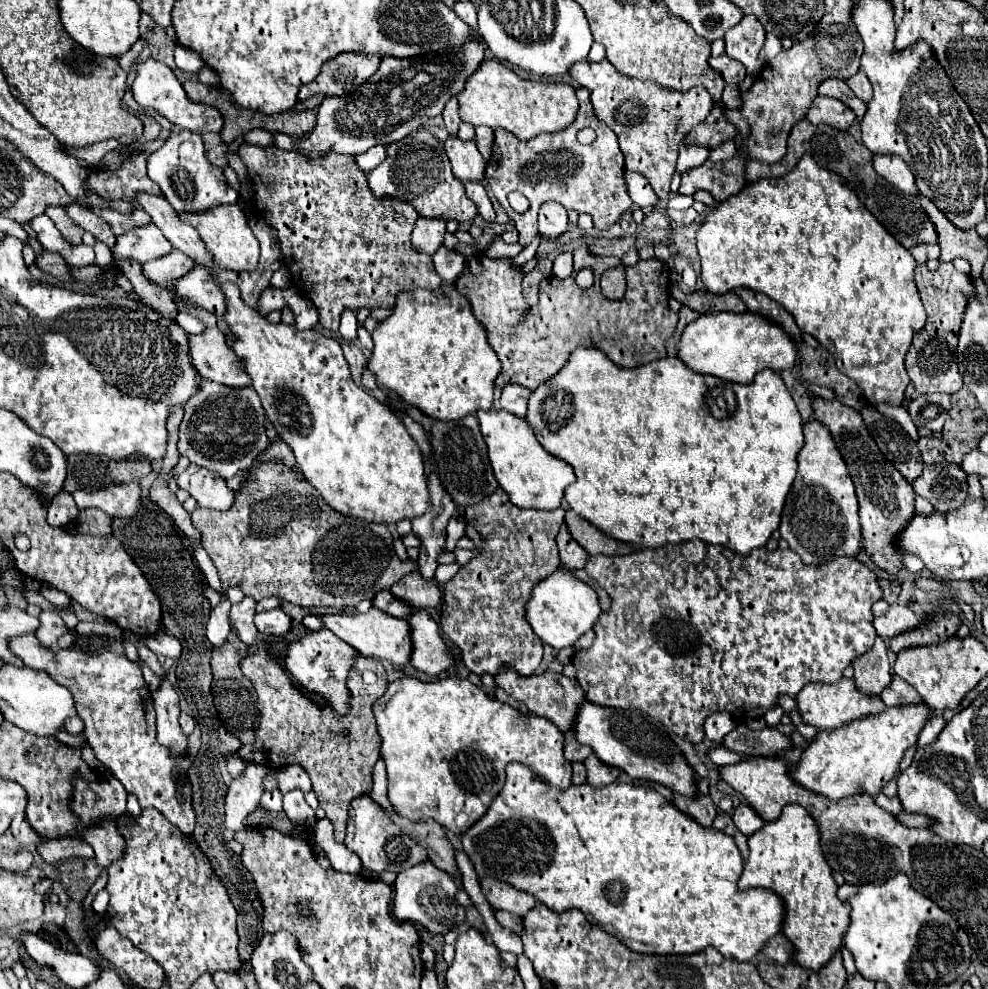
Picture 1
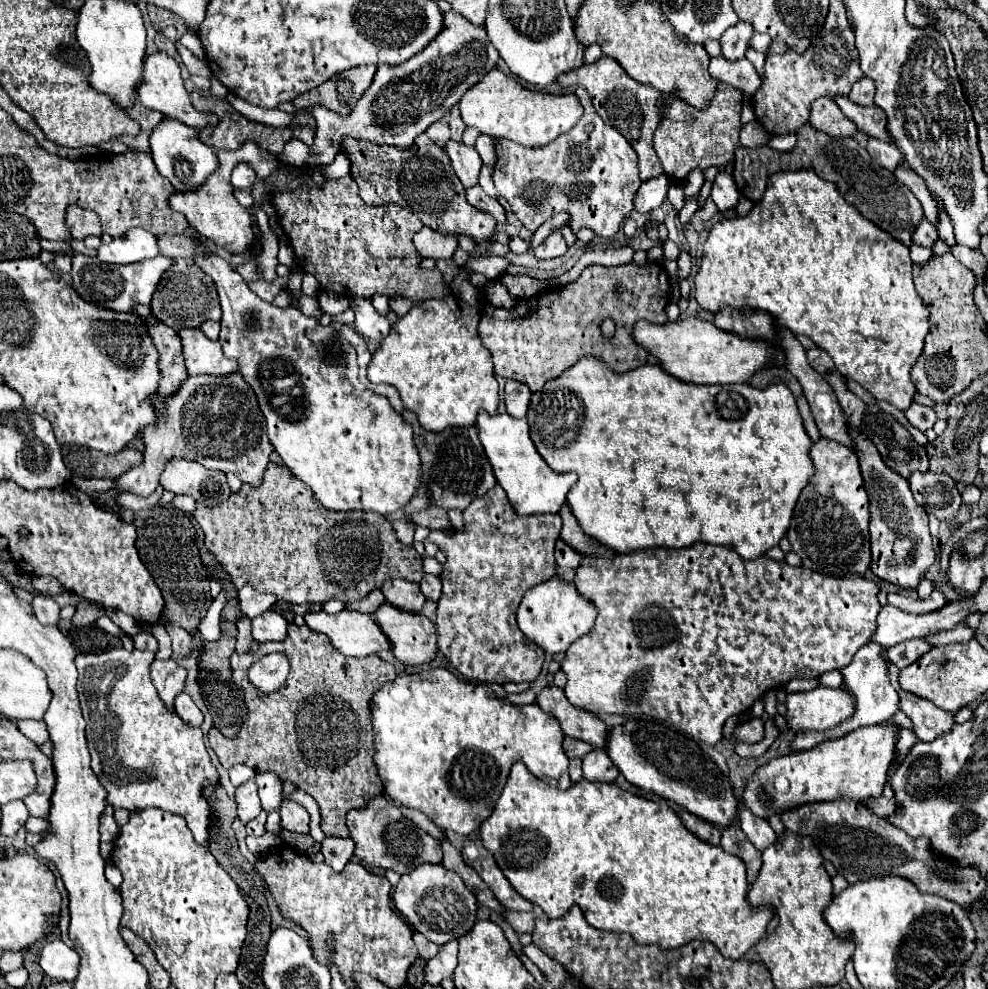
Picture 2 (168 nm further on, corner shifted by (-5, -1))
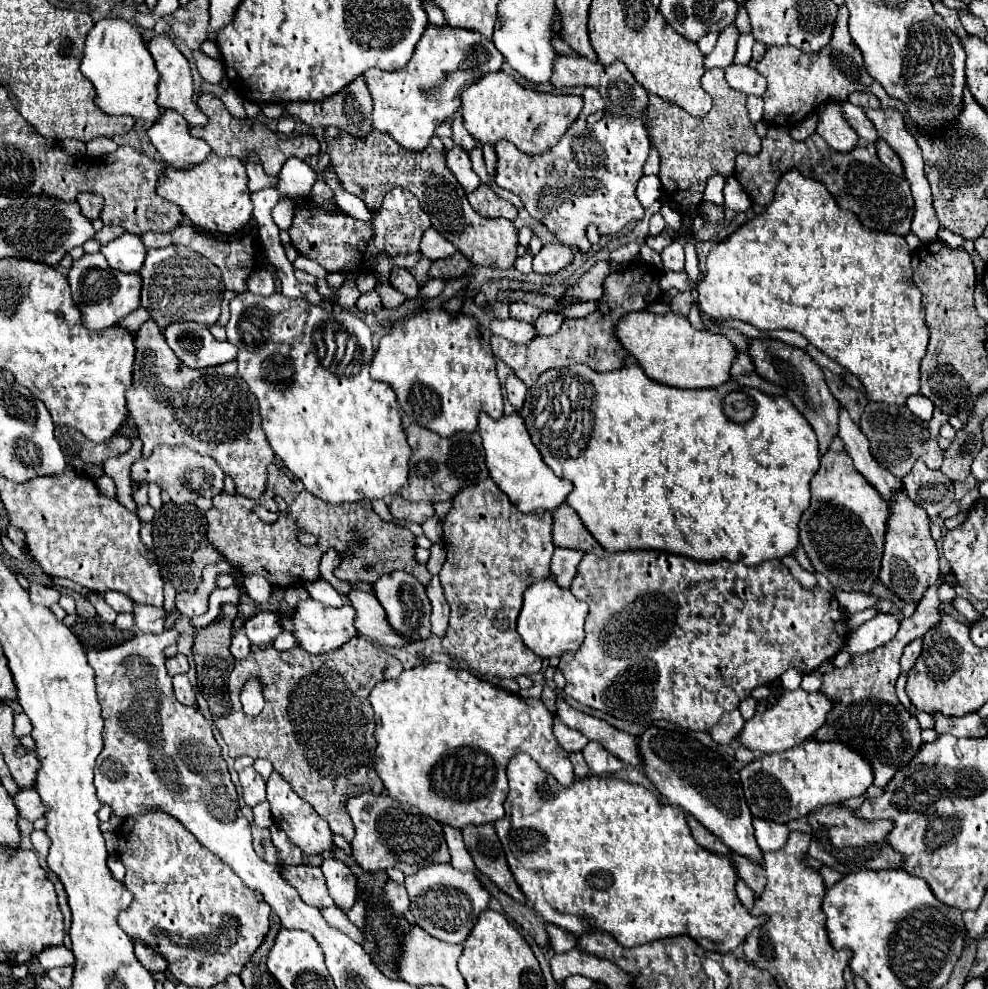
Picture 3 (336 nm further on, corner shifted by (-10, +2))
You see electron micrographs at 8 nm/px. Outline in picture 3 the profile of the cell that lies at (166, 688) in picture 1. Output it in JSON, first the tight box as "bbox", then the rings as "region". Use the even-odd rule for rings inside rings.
{"bbox":[166,654,188,676],"region":[[[176,654],[176,656],[172,656],[172,658],[166,660],[166,668],[168,668],[170,676],[184,674],[184,672],[188,672],[188,660],[186,660],[184,654]]]}

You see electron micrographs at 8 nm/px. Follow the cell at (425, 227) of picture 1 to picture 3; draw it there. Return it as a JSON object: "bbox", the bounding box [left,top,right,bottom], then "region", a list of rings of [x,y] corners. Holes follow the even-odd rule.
{"bbox":[420,228,456,260],"region":[[[428,228],[422,236],[422,242],[420,242],[420,254],[430,258],[430,260],[442,260],[442,258],[448,258],[456,252],[456,248],[444,238],[440,236],[434,228]]]}

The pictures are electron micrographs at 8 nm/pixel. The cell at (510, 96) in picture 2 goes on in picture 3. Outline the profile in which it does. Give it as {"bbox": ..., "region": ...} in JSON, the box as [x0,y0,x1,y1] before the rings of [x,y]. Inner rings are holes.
{"bbox":[462,72,580,154],"region":[[[504,72],[488,74],[462,92],[464,128],[474,140],[482,144],[496,144],[504,138],[526,154],[540,154],[546,148],[552,148],[578,118],[580,110],[580,96],[558,96],[528,90],[516,84],[514,78]]]}

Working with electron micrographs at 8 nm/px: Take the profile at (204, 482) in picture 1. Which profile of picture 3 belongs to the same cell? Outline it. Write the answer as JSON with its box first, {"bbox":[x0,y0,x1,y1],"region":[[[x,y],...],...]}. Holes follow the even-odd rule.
{"bbox":[130,446,224,504],"region":[[[158,446],[148,458],[140,458],[132,464],[130,468],[130,478],[132,482],[154,482],[162,490],[166,490],[172,498],[174,504],[186,504],[186,502],[196,502],[200,496],[214,498],[218,492],[222,492],[222,480],[224,472],[218,468],[218,464],[210,456],[202,456],[190,448],[184,446]]]}

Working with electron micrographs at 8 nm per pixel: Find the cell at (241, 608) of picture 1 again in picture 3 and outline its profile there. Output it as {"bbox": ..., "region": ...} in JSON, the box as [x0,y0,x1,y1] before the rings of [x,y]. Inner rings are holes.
{"bbox":[230,630,250,660],"region":[[[240,630],[234,638],[232,638],[232,646],[230,652],[236,660],[244,660],[250,654],[250,640],[246,638],[246,634]]]}

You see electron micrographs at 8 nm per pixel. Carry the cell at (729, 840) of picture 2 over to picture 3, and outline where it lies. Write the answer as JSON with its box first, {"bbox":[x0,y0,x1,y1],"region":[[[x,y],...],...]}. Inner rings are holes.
{"bbox":[730,852,766,898],"region":[[[730,852],[730,856],[732,856],[732,860],[736,862],[736,868],[738,868],[740,876],[744,878],[746,886],[748,886],[748,888],[754,892],[754,896],[758,898],[758,896],[764,892],[764,886],[766,886],[764,868],[762,868],[762,866],[758,866],[756,862],[748,860],[748,858],[742,858],[742,856],[734,854],[734,852]]]}

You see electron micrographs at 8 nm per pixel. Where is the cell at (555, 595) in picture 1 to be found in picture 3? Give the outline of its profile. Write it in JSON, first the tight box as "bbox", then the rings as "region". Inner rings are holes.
{"bbox":[518,580,588,658],"region":[[[540,580],[524,592],[524,604],[518,616],[518,634],[526,648],[530,648],[540,658],[562,656],[574,652],[584,640],[584,622],[588,616],[586,602],[574,600],[570,590],[560,588],[554,580]]]}

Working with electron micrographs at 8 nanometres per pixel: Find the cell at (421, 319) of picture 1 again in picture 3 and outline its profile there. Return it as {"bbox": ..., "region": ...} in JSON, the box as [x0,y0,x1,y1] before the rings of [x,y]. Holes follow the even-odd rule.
{"bbox":[370,308,502,438],"region":[[[442,308],[418,312],[392,326],[388,334],[382,336],[380,346],[374,354],[370,376],[374,380],[388,382],[394,392],[402,412],[418,426],[428,428],[442,438],[450,438],[456,432],[474,432],[478,424],[478,414],[486,412],[492,418],[502,416],[502,388],[494,368],[494,354],[490,348],[492,332],[482,328],[472,316],[460,314],[452,318]]]}

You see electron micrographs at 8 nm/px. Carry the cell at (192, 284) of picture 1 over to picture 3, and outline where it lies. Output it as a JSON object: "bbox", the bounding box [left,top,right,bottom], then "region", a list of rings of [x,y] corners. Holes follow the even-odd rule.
{"bbox":[140,244,224,328],"region":[[[174,244],[170,248],[150,248],[146,252],[140,276],[140,306],[148,310],[148,314],[160,328],[166,328],[174,322],[200,322],[210,326],[218,320],[224,284],[218,266],[208,262],[202,254]]]}

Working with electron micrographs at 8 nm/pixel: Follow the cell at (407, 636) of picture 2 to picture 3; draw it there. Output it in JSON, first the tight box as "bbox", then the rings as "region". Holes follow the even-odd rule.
{"bbox":[346,586,406,648],"region":[[[354,586],[346,594],[346,598],[350,600],[352,608],[356,610],[354,626],[358,628],[360,636],[370,638],[370,640],[380,642],[380,644],[394,646],[394,648],[400,648],[400,646],[406,644],[406,640],[390,628],[390,624],[386,620],[386,614],[384,614],[378,598],[372,592],[362,592]]]}

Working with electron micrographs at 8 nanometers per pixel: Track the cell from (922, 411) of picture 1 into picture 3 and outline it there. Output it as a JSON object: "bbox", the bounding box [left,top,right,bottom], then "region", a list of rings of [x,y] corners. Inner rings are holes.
{"bbox":[908,394,934,420],"region":[[[914,394],[908,398],[908,408],[912,410],[914,416],[922,418],[922,420],[930,420],[932,418],[932,412],[934,412],[934,404],[922,396],[922,394]]]}

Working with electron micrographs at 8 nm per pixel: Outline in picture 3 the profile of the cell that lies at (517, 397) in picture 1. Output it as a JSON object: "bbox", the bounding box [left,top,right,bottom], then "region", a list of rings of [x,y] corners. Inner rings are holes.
{"bbox":[504,374,528,410],"region":[[[510,374],[508,378],[506,378],[506,384],[504,384],[504,390],[506,390],[506,396],[508,396],[508,400],[510,400],[510,404],[516,408],[516,410],[520,410],[522,408],[522,404],[524,404],[524,398],[526,398],[526,392],[528,392],[528,388],[526,388],[526,384],[518,378],[518,376],[514,376],[514,374]]]}

